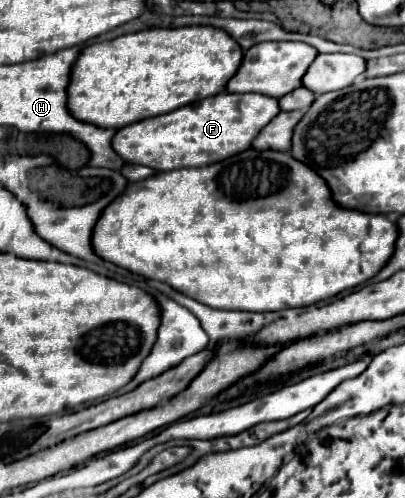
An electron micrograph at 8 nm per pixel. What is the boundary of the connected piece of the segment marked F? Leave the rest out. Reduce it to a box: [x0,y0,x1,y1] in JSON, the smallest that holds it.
[112,94,280,170]

